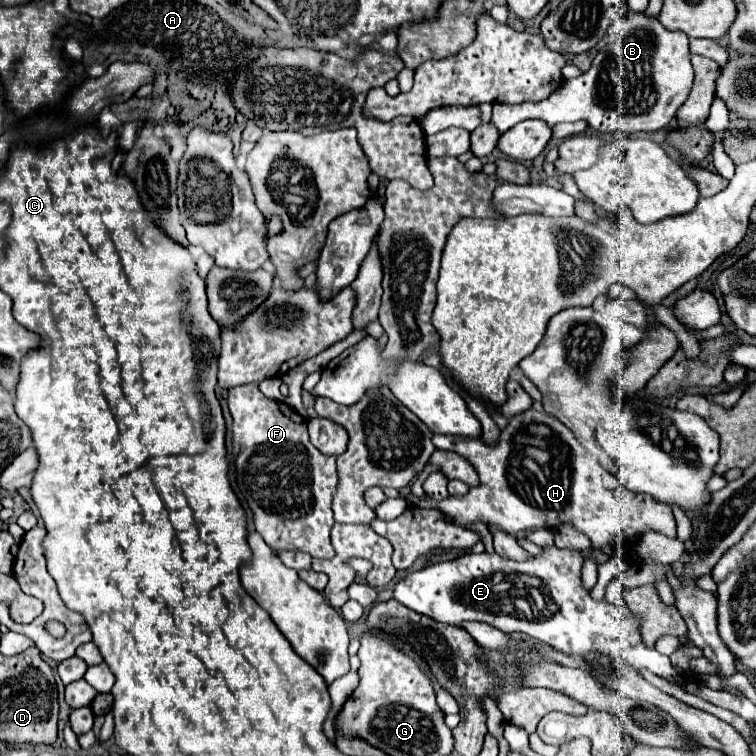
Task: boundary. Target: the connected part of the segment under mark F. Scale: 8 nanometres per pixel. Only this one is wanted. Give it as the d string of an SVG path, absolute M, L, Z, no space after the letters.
M258 384L236 386L234 390L230 390L228 408L234 418L232 444L238 486L248 500L250 510L254 512L254 526L258 528L258 534L274 550L302 550L308 552L312 558L334 558L336 552L330 540L330 532L335 523L332 516L332 494L338 480L334 458L320 454L312 446L306 420L294 408L290 408L288 412L282 410L282 404L266 398L258 390Z

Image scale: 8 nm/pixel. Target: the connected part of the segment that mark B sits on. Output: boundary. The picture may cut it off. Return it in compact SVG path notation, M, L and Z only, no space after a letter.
M628 14L610 26L608 44L596 54L588 72L566 80L558 94L552 94L542 102L496 102L492 106L490 122L498 132L506 132L530 118L544 120L550 128L558 122L584 120L598 132L654 132L664 128L686 102L692 78L694 72L686 34L666 30L656 18Z

